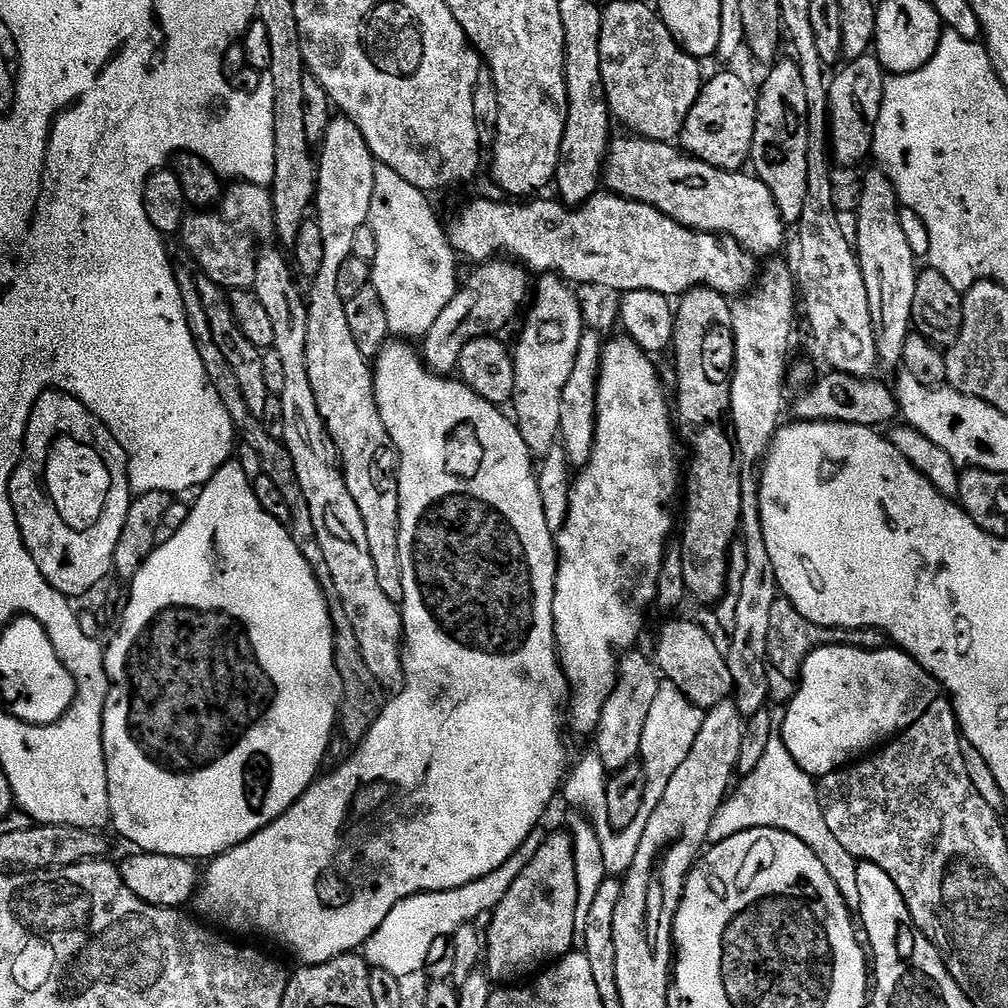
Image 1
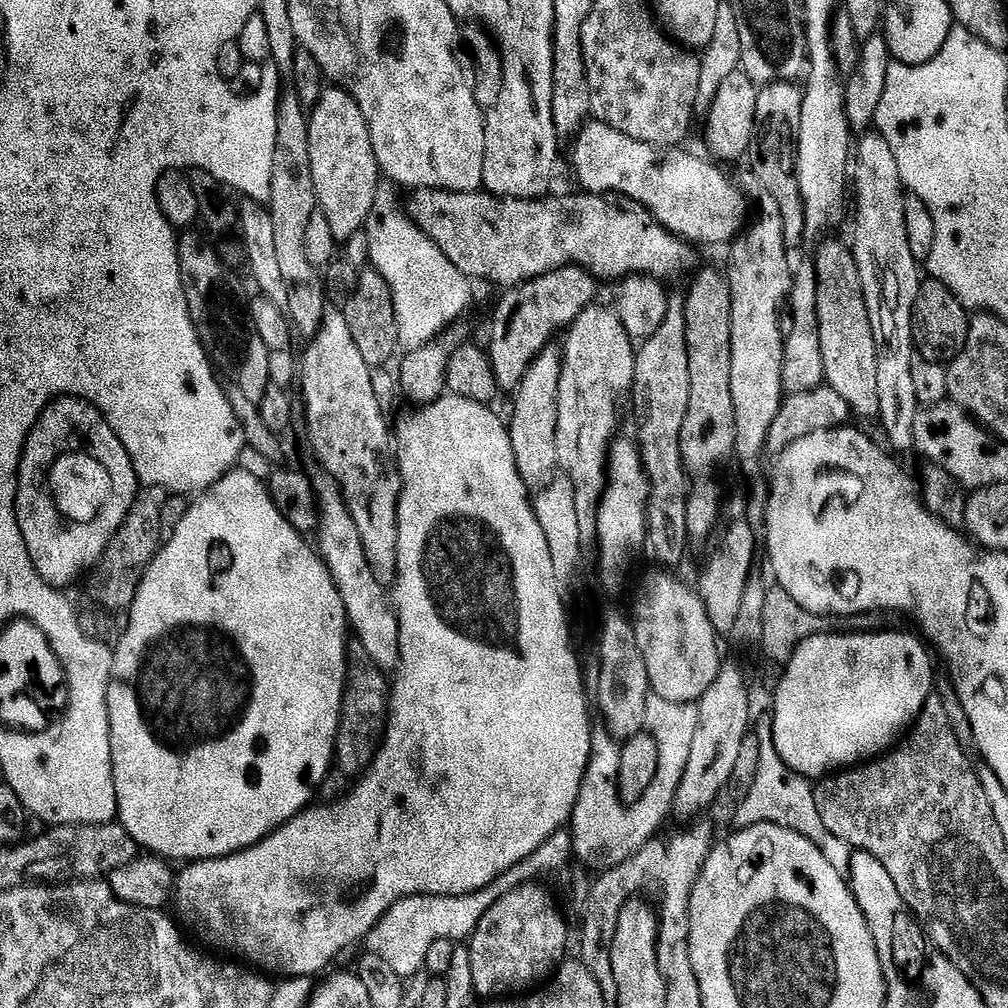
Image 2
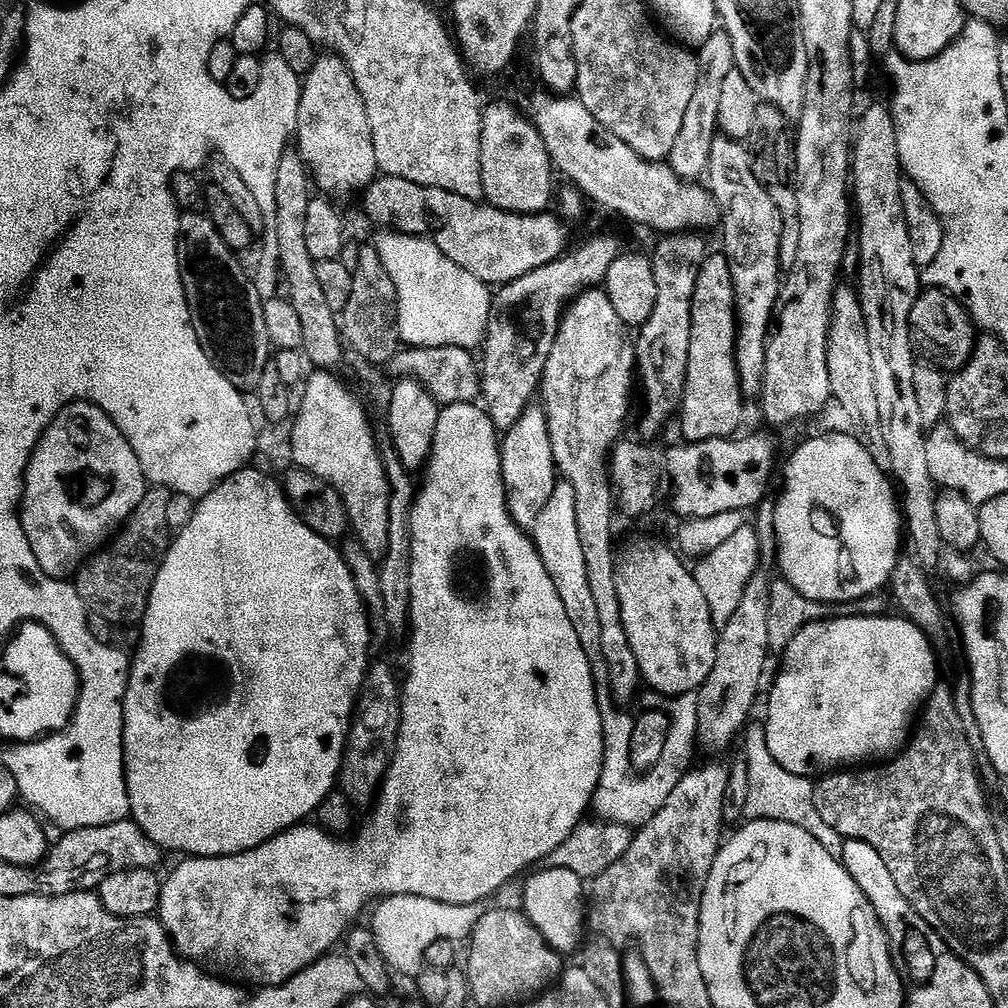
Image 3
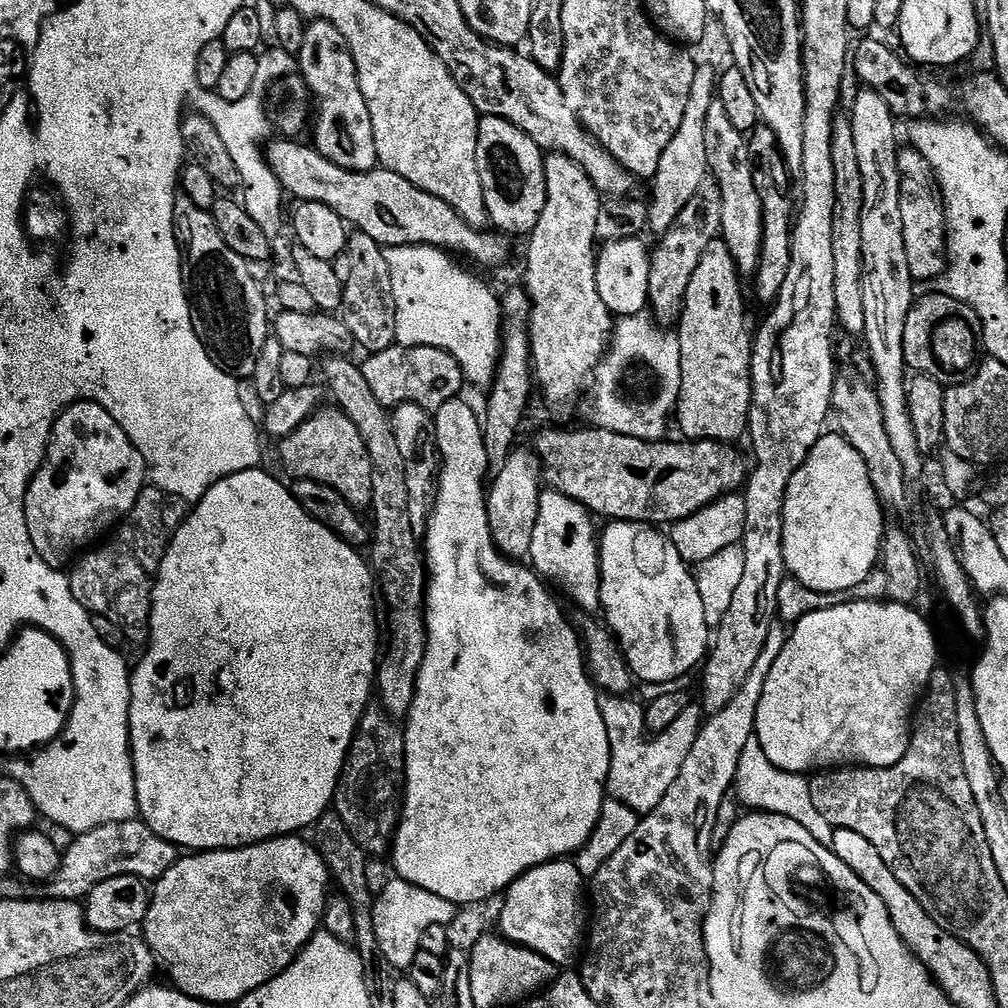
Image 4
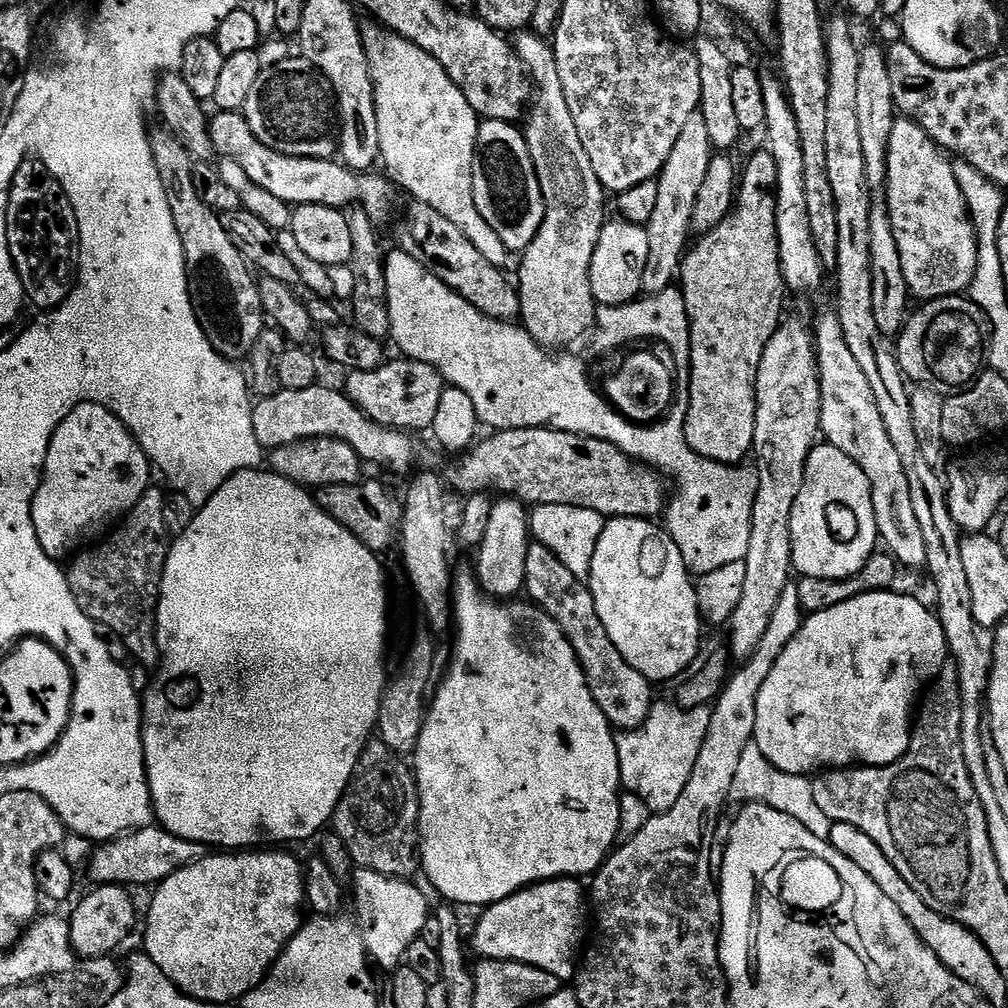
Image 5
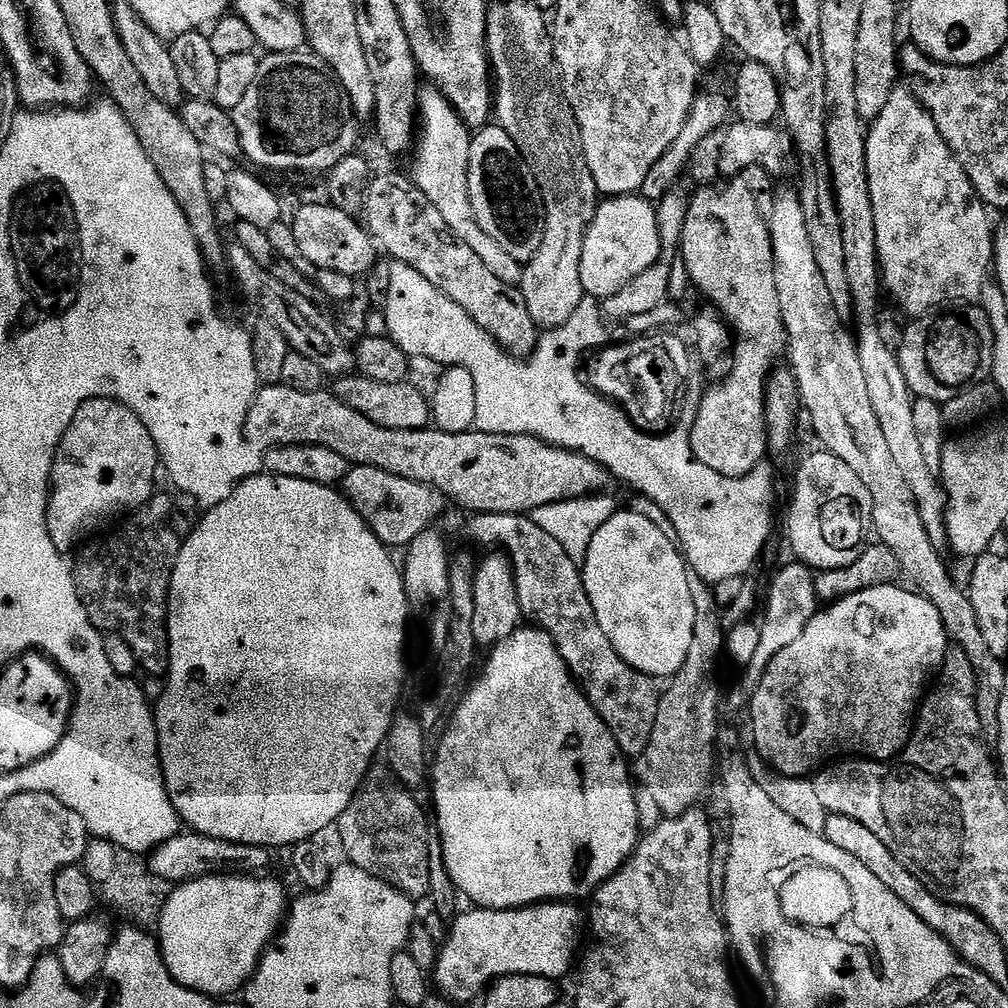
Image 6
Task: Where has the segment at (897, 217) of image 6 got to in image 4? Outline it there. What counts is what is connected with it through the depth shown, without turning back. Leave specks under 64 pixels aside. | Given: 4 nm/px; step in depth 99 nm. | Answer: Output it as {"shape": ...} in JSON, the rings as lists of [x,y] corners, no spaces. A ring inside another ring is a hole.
{"shape":[[[911,146],[898,152],[900,197],[902,198],[902,234],[906,238],[906,262],[910,262],[913,281],[936,281],[948,266],[948,215],[944,209],[944,195],[936,181],[930,162]]]}

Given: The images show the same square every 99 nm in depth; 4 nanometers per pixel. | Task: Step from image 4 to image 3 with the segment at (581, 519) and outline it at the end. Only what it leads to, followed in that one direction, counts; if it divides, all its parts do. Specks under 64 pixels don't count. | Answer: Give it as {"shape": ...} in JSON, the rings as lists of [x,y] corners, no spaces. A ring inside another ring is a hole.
{"shape":[[[558,482],[554,486],[554,492],[546,508],[538,514],[537,524],[530,529],[530,535],[550,578],[554,578],[554,590],[558,590],[558,598],[562,598],[562,606],[566,606],[566,614],[578,634],[578,642],[582,642],[582,650],[586,650],[596,698],[607,700],[612,691],[608,682],[608,667],[602,658],[602,622],[598,622],[598,606],[594,602],[594,593],[590,591],[590,577],[586,574],[586,558],[582,554],[582,542],[578,535],[578,513],[574,511],[574,486],[567,482]]]}

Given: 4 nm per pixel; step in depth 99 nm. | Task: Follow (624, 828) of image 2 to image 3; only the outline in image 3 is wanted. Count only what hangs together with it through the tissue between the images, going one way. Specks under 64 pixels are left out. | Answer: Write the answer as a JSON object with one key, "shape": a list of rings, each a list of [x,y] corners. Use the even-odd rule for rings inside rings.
{"shape":[[[673,696],[667,701],[666,711],[670,719],[669,737],[666,738],[666,748],[658,764],[643,774],[637,774],[626,766],[626,748],[623,743],[605,747],[604,765],[600,775],[600,784],[592,799],[595,815],[601,820],[612,824],[621,824],[633,830],[639,830],[662,806],[666,806],[666,798],[674,794],[674,786],[682,782],[685,772],[689,771],[692,760],[692,748],[697,747],[696,727],[698,726],[698,706],[696,696]]]}

